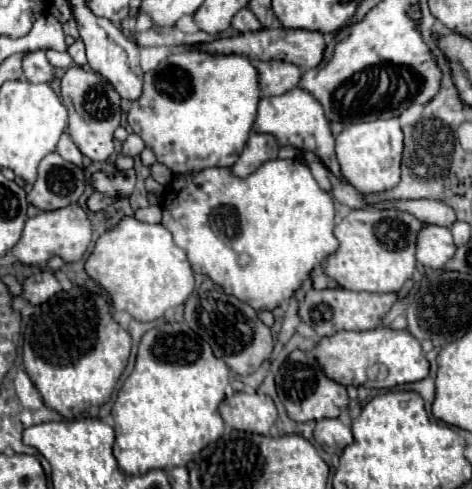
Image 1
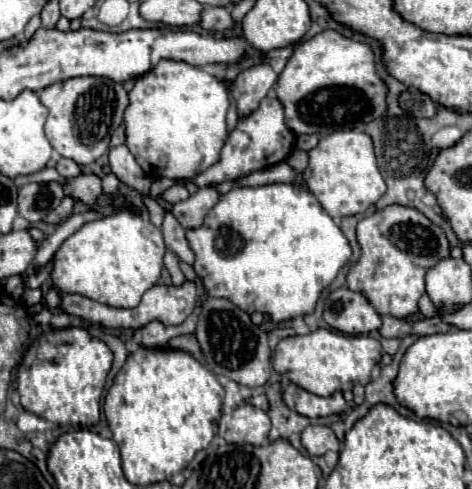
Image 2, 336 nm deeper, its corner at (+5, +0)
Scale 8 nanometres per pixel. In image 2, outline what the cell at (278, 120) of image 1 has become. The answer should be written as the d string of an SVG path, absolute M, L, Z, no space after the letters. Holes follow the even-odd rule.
M268 94L254 112L238 118L236 128L228 134L220 160L214 166L210 166L208 170L204 170L202 174L198 174L194 178L194 184L198 184L198 186L220 184L224 180L236 180L244 174L284 162L290 156L290 152L294 150L294 142L296 142L296 134L290 132L290 128L286 128L282 102L274 94Z

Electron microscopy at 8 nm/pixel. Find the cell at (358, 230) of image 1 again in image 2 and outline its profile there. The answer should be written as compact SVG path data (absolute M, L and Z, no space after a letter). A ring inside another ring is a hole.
M392 204L362 218L356 226L356 236L362 252L346 276L348 288L366 296L380 316L408 318L414 314L418 310L418 300L424 294L426 270L450 254L450 244L440 226L416 208Z

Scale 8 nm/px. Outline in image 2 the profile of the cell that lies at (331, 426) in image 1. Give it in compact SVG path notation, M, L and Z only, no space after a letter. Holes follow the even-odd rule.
M308 426L302 432L302 444L310 456L322 456L328 450L340 450L340 442L328 426Z

